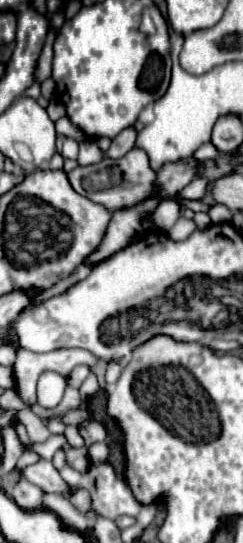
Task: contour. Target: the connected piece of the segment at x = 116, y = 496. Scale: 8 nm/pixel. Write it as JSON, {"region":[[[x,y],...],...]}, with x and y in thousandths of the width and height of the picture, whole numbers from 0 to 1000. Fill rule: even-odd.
{"region":[[[444,849],[370,856],[354,867],[263,860],[247,875],[280,893],[272,915],[321,901],[354,901],[379,919],[379,937],[403,948],[461,959],[477,959],[494,948],[568,952],[584,926],[560,923],[543,901],[527,901],[527,890],[477,875],[469,860]]]}

